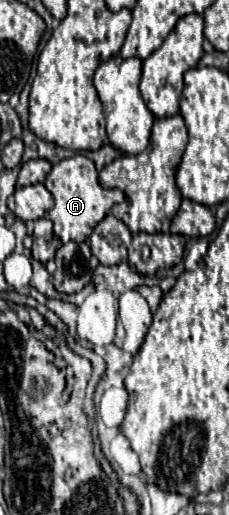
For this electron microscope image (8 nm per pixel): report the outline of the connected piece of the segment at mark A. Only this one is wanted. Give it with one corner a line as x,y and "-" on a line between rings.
76,154
54,164
50,174
46,176
44,186
54,196
54,208
48,212
48,218
54,224
52,230
64,244
70,240
84,242
92,234
92,228
112,210
112,206
124,202
122,190
102,188
98,184
98,170
94,168
94,162
82,154

